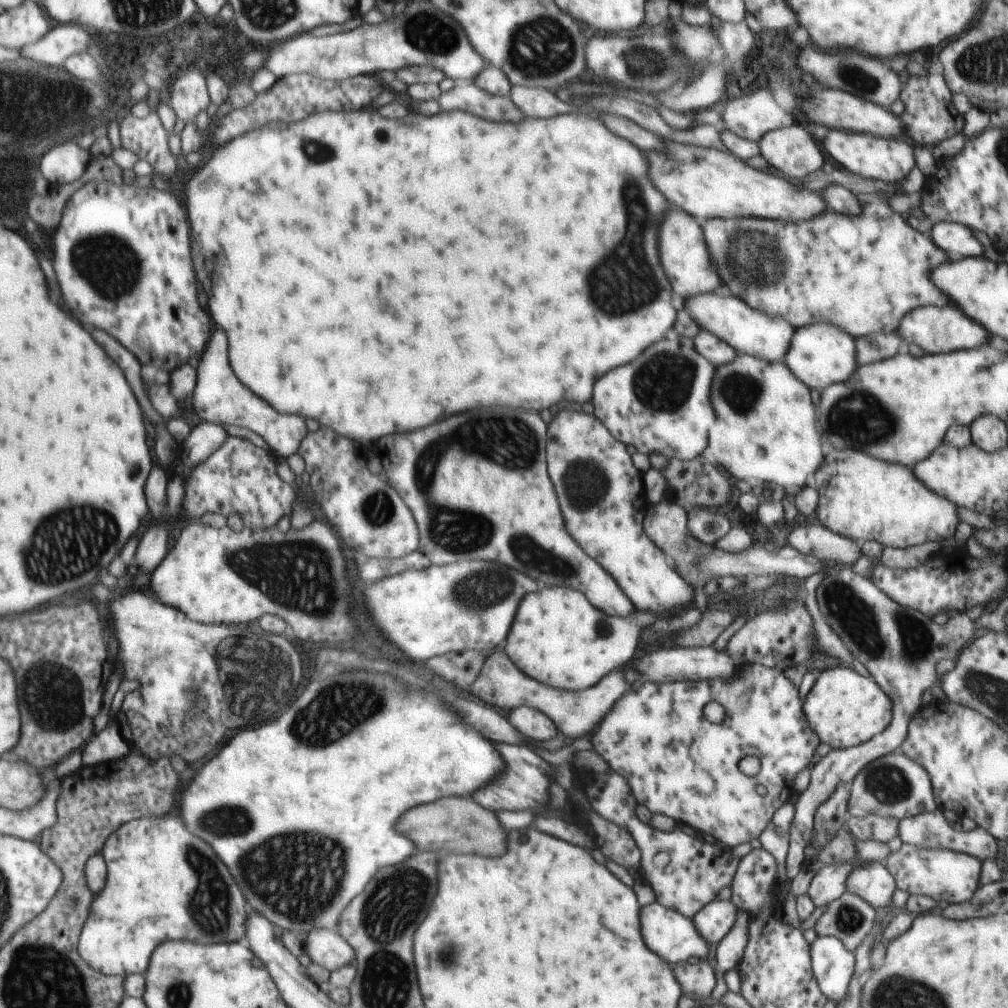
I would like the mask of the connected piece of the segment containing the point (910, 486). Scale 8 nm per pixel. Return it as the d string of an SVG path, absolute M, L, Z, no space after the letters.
M824 442L824 452L824 464L814 478L820 494L816 507L820 525L859 544L877 540L895 549L914 547L928 540L940 543L952 539L959 521L954 511L958 506L928 490L912 474L911 468L884 462L860 450L844 450L842 454L842 450L834 450L828 442Z

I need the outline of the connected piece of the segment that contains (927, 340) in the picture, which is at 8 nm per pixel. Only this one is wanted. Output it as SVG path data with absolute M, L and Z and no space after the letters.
M950 303L944 306L918 307L911 310L900 319L895 333L902 338L903 351L906 344L918 344L926 355L970 350L988 342L996 342L996 339L992 339L991 335L987 334L986 329L971 321L960 309Z

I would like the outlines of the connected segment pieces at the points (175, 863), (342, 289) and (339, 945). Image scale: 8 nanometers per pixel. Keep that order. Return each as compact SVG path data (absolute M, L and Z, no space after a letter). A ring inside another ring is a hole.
M147 816L131 820L112 833L102 848L107 866L103 889L93 895L92 910L81 931L77 950L102 974L144 974L152 951L168 940L192 940L201 945L244 942L248 902L229 867L212 848L184 828L178 816Z
M324 110L324 112L313 112L300 122L276 122L276 130L274 130L272 123L263 124L260 130L250 129L247 133L229 140L228 144L216 148L208 162L184 184L186 186L184 194L186 194L186 210L190 210L190 222L194 222L194 238L198 238L198 242L194 242L194 262L198 262L198 282L202 284L204 292L208 294L208 310L212 308L214 324L220 326L224 330L224 334L228 336L228 358L230 358L230 366L232 366L236 378L240 382L246 382L246 386L250 386L250 390L254 390L254 394L258 394L264 402L270 402L270 406L276 412L298 414L304 418L318 420L322 426L330 426L336 434L342 434L344 438L350 438L350 440L366 446L366 444L370 444L382 436L394 434L394 432L416 430L416 428L428 426L430 422L440 420L442 414L450 416L450 414L458 414L458 412L466 412L466 410L474 410L474 408L482 408L482 406L486 406L486 408L488 406L514 406L514 408L522 406L524 410L538 410L540 412L540 410L552 408L560 400L584 404L592 398L592 386L602 374L616 368L618 364L626 364L626 362L634 360L638 354L642 354L644 348L648 348L656 340L662 340L664 334L672 328L672 324L676 320L676 310L672 306L672 288L662 272L662 266L660 266L658 254L656 254L656 228L662 220L666 200L646 178L644 154L636 146L632 146L630 142L610 134L604 126L600 126L600 122L596 118L592 118L588 114L560 115L560 118L554 118L554 120L530 119L526 116L524 118L526 118L524 122L514 126L514 124L492 124L492 122L486 122L483 118L461 110L440 112L440 116L424 118L424 120L422 120L420 113L410 114L410 116L400 118L400 120L388 120L388 118L382 118L378 110L350 110L350 112ZM306 146L320 146L320 150L318 148L314 148L312 152L308 150L308 156L306 156ZM628 190L636 192L638 204L642 206L642 212L644 212L644 220L634 218L632 208L636 204L630 200Z
M312 929L303 942L310 960L332 972L355 962L355 949L336 930Z

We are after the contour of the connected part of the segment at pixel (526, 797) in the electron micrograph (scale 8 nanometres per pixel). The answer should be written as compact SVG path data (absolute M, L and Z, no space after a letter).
M496 744L496 746L498 746L498 752L502 754L504 762L506 762L504 774L494 778L490 782L490 788L486 784L480 790L476 790L472 794L472 800L478 802L482 808L492 810L492 812L500 812L500 810L516 812L516 810L526 810L526 808L538 810L538 802L540 802L540 806L546 802L552 766L548 766L542 758L538 758L534 752L530 752L524 746L512 746L512 744Z

